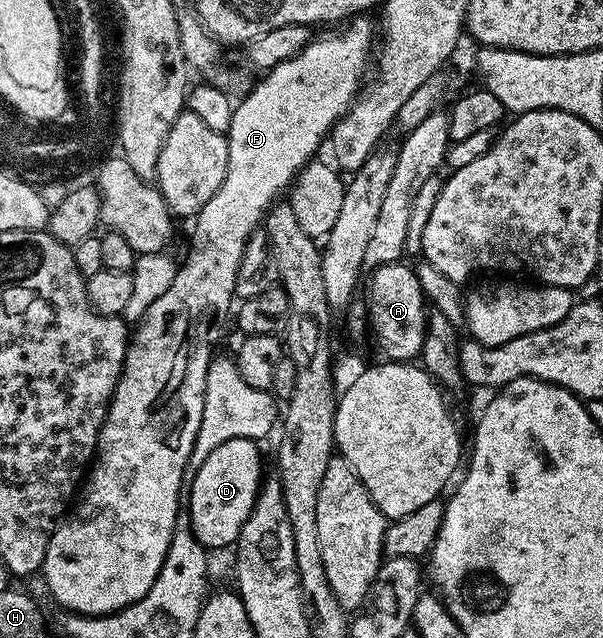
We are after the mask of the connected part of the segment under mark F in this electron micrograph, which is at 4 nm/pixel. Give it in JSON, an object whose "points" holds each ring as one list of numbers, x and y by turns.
{"points":[[365,17,353,19,349,25,350,28,338,38,328,38,326,40,311,41,306,49,298,56,295,61,296,68,293,66,277,66,269,69,263,76,261,84,256,85,252,92,244,101,235,105,233,118,230,121,230,127,226,133,227,146,229,148,228,168,222,186,204,204,204,208,199,210,196,215,198,223,194,226,194,243,190,246,190,251,186,254,186,259,181,259,176,276,168,288,160,297,153,299,146,310,146,315,142,318,142,323,138,326,138,331,131,333,128,338,126,348,126,359,122,365,122,375,114,389,114,398,110,402,110,410,106,413,106,419,102,425,102,430,98,434,98,449,92,459,92,465,85,475,84,481,80,486,80,493,73,503,72,509,59,521,54,535,50,538,48,552,44,556,41,577,46,577,46,586,50,589,50,594,63,606,64,611,73,612,75,615,103,615,112,614,124,607,140,600,150,588,153,581,156,580,157,573,160,572,161,565,164,563,165,554,169,550,169,542,172,540,173,525,176,524,179,499,184,494,184,479,186,474,186,461,189,463,192,458,192,444,196,440,196,432,200,432,200,416,204,416,204,384,208,376,210,360,215,353,214,341,218,338,218,321,230,310,230,301,234,298,234,285,239,285,238,265,242,259,243,248,246,246,247,235,242,234,242,210,247,210,250,214,261,215,270,209,276,201,276,197,282,190,285,191,292,183,297,173,308,163,322,138,333,129,334,123,345,114,355,99,359,91,362,79,360,80,366,60,368,50,372,42,372,28]]}

